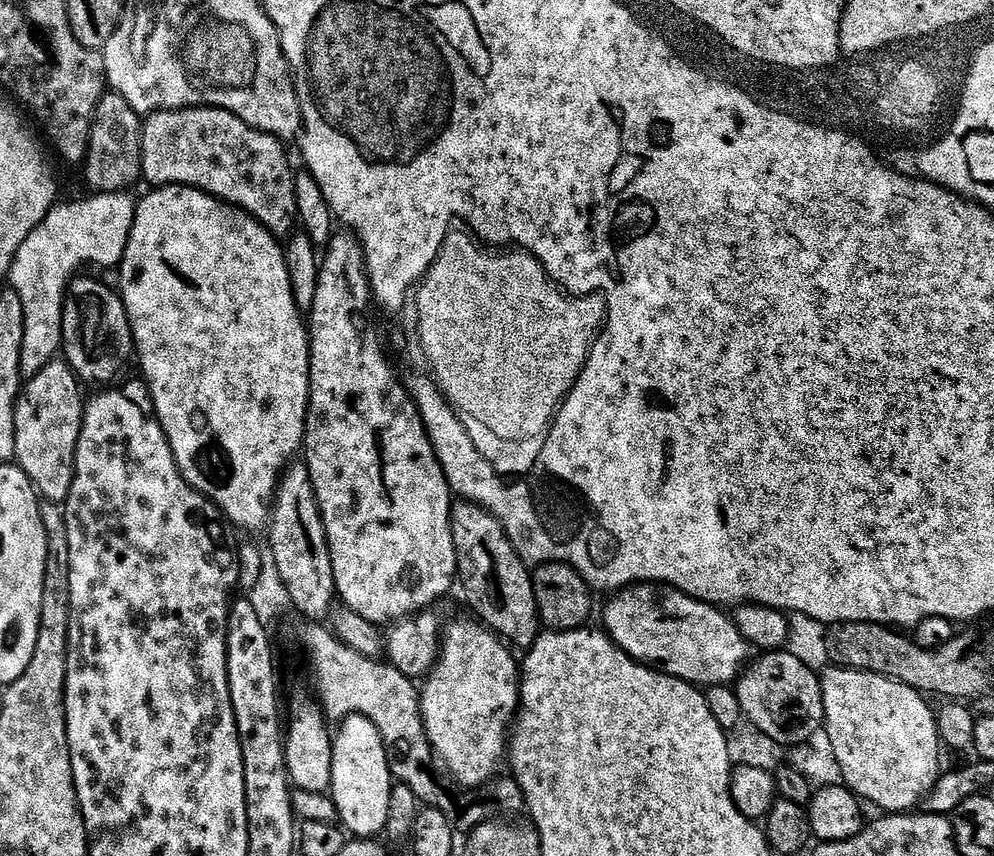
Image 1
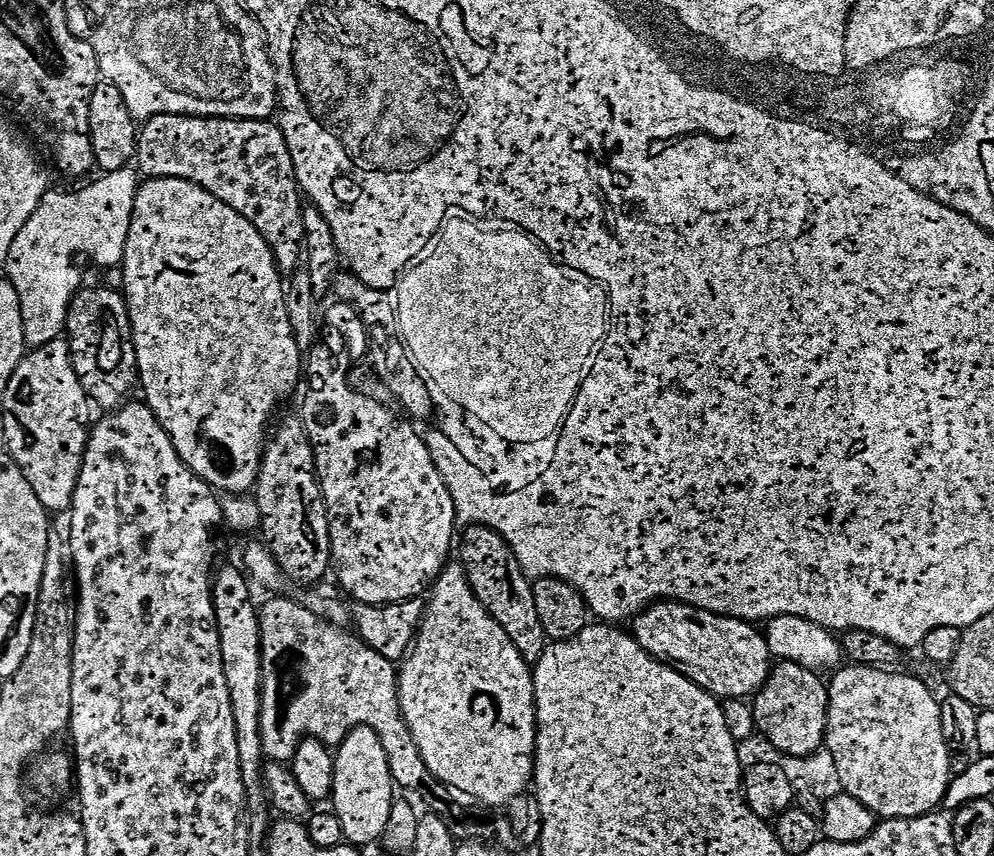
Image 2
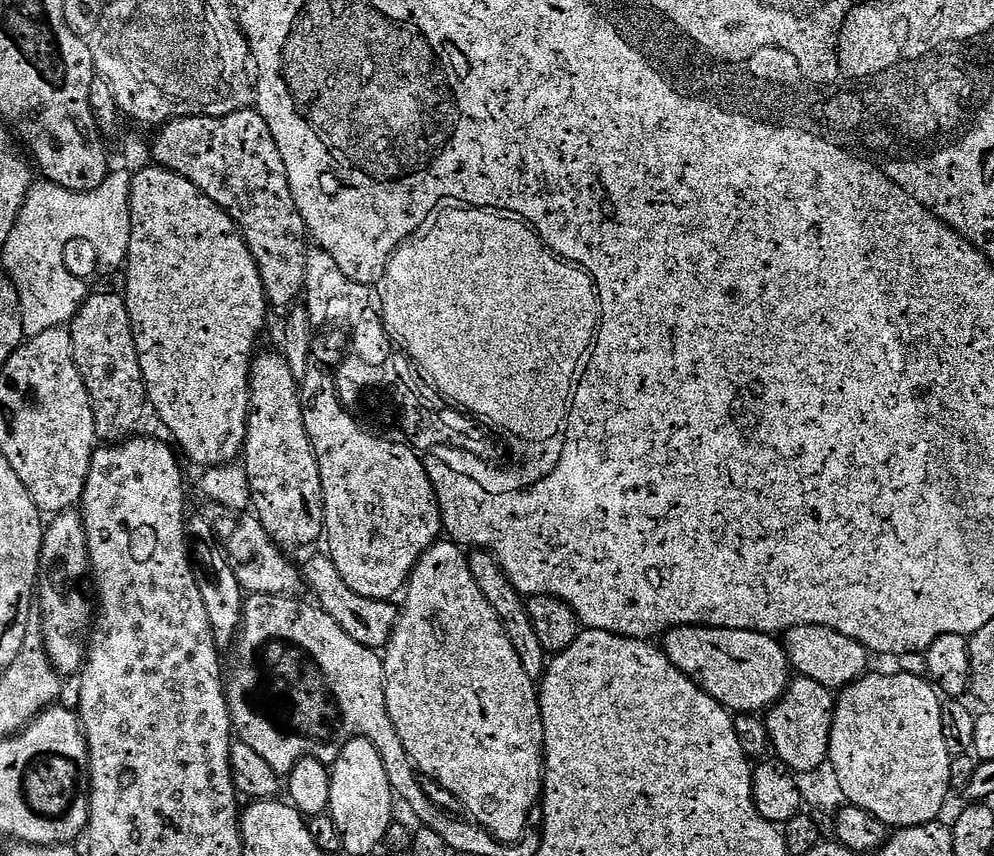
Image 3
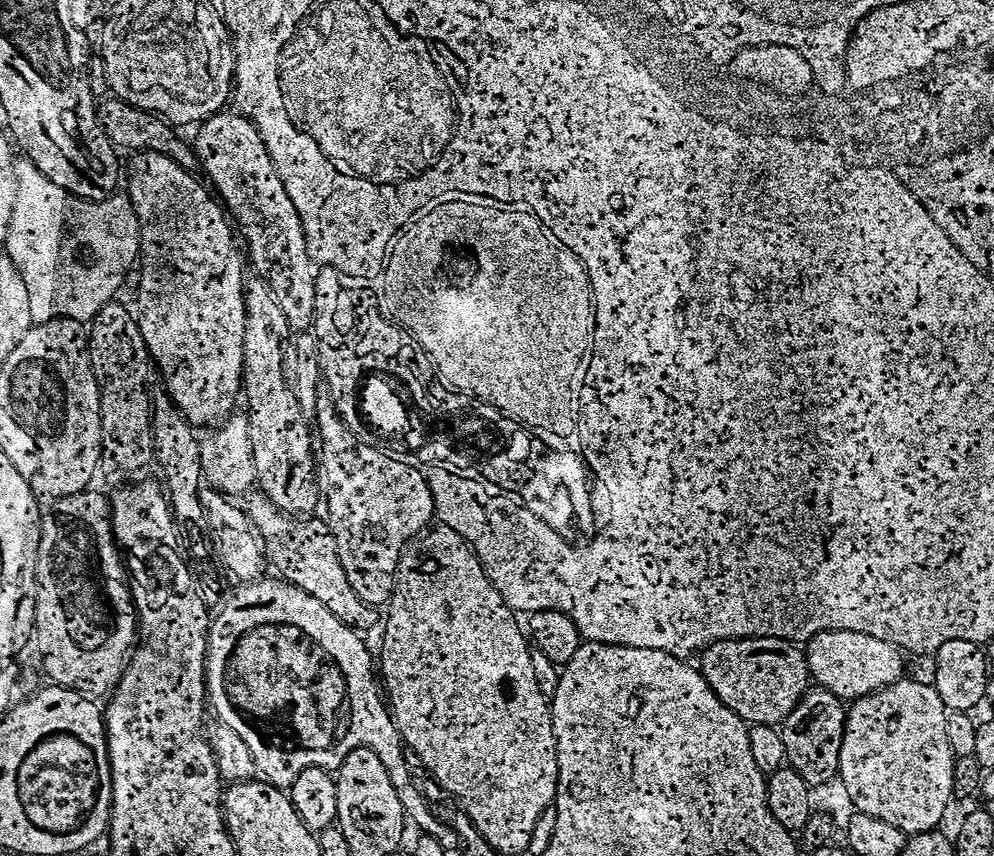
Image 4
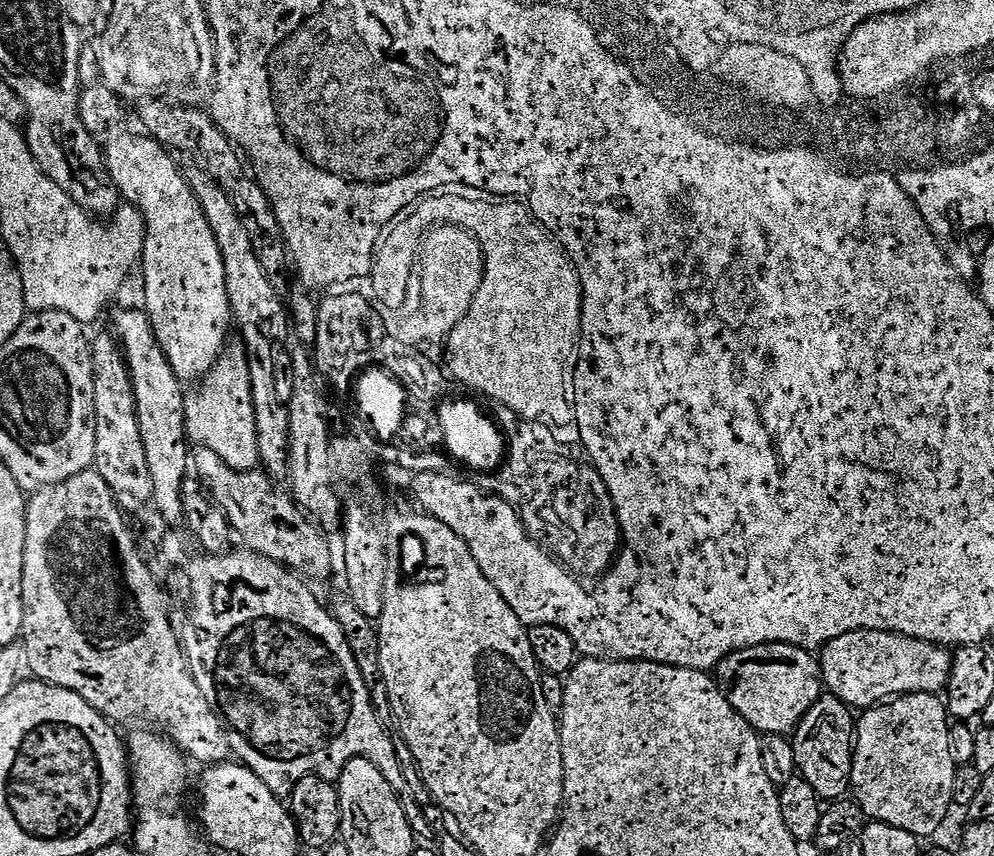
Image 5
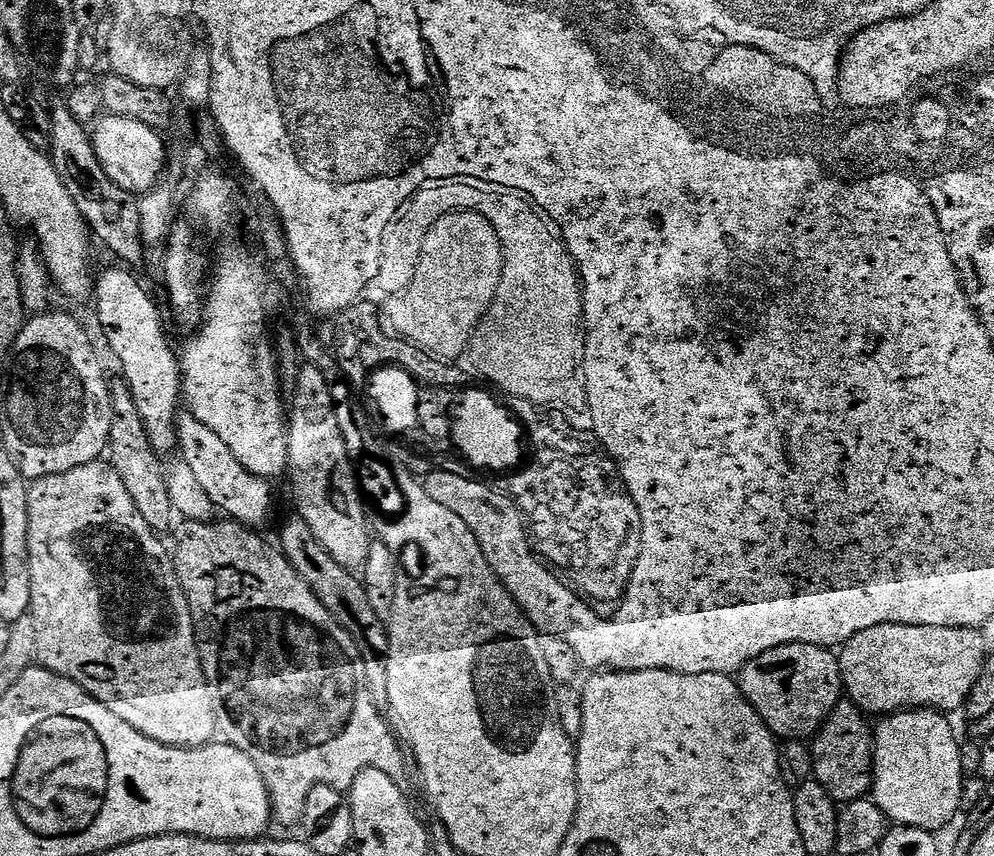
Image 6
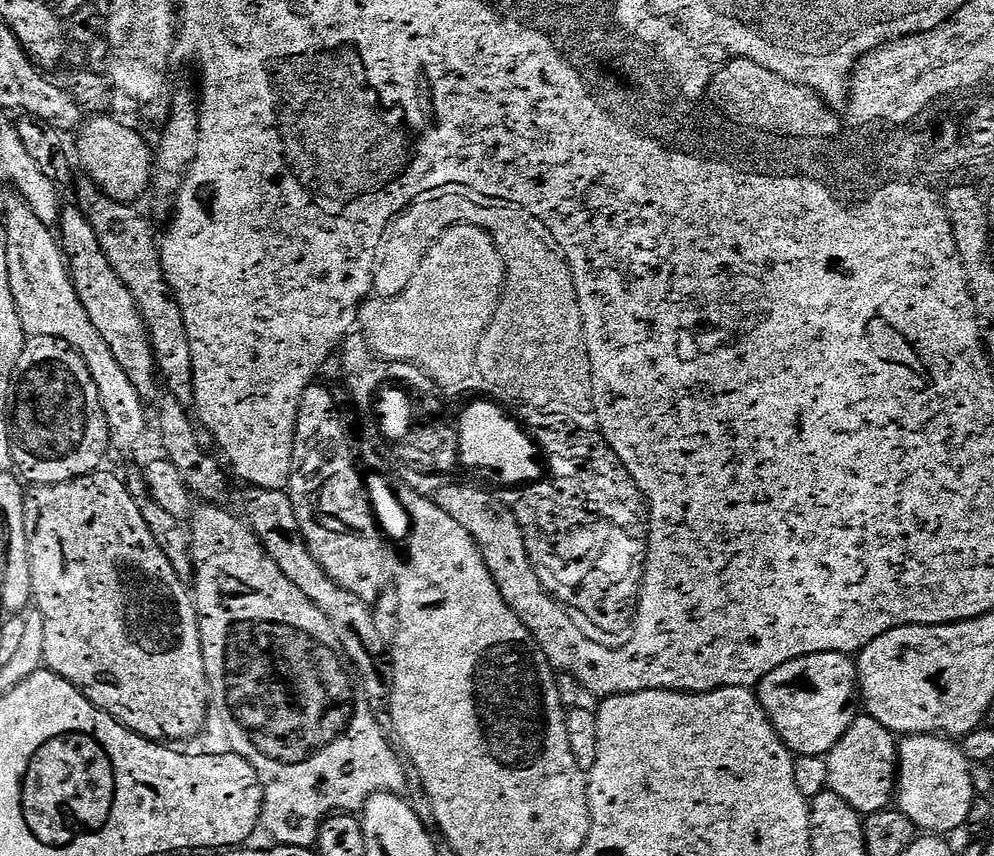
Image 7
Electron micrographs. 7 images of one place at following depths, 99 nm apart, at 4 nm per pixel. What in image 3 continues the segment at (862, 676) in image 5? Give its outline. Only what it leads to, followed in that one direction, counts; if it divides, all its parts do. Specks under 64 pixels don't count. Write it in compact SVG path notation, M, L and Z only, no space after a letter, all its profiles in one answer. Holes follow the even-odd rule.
M794 626L789 632L783 633L782 643L784 651L788 654L789 665L799 675L811 676L814 682L826 686L829 690L843 690L869 671L868 659L870 659L870 653L868 649L863 644L859 644L854 638L850 638L833 628L827 628L826 626Z

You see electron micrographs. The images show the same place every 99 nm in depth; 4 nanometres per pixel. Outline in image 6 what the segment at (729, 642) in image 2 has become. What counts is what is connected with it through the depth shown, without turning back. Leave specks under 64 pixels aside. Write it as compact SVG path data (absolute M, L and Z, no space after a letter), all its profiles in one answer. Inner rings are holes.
M783 644L774 650L766 650L754 658L738 673L738 683L742 694L756 708L756 713L766 722L772 735L785 741L807 741L815 737L842 699L844 678L840 673L840 661L835 651L819 648L813 644Z

